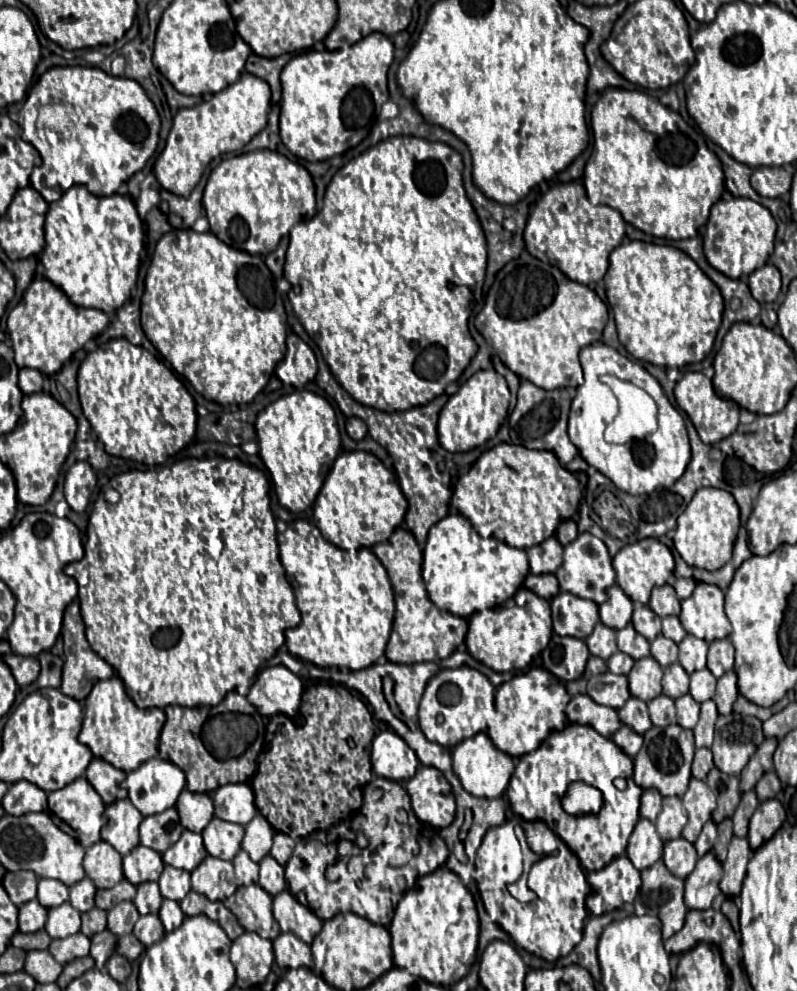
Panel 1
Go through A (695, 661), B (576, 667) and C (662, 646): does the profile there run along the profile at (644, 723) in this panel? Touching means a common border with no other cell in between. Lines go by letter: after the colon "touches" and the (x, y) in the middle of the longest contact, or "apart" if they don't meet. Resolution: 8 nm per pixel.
A: apart
B: apart
C: apart

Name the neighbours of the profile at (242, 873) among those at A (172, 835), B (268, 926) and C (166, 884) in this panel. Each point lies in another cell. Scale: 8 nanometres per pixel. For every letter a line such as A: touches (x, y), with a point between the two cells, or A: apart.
A: apart
B: touches (247, 885)
C: apart

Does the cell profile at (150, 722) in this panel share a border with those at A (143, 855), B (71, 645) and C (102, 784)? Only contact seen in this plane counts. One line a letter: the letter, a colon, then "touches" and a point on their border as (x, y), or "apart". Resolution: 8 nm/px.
A: apart
B: touches (94, 685)
C: touches (110, 764)

